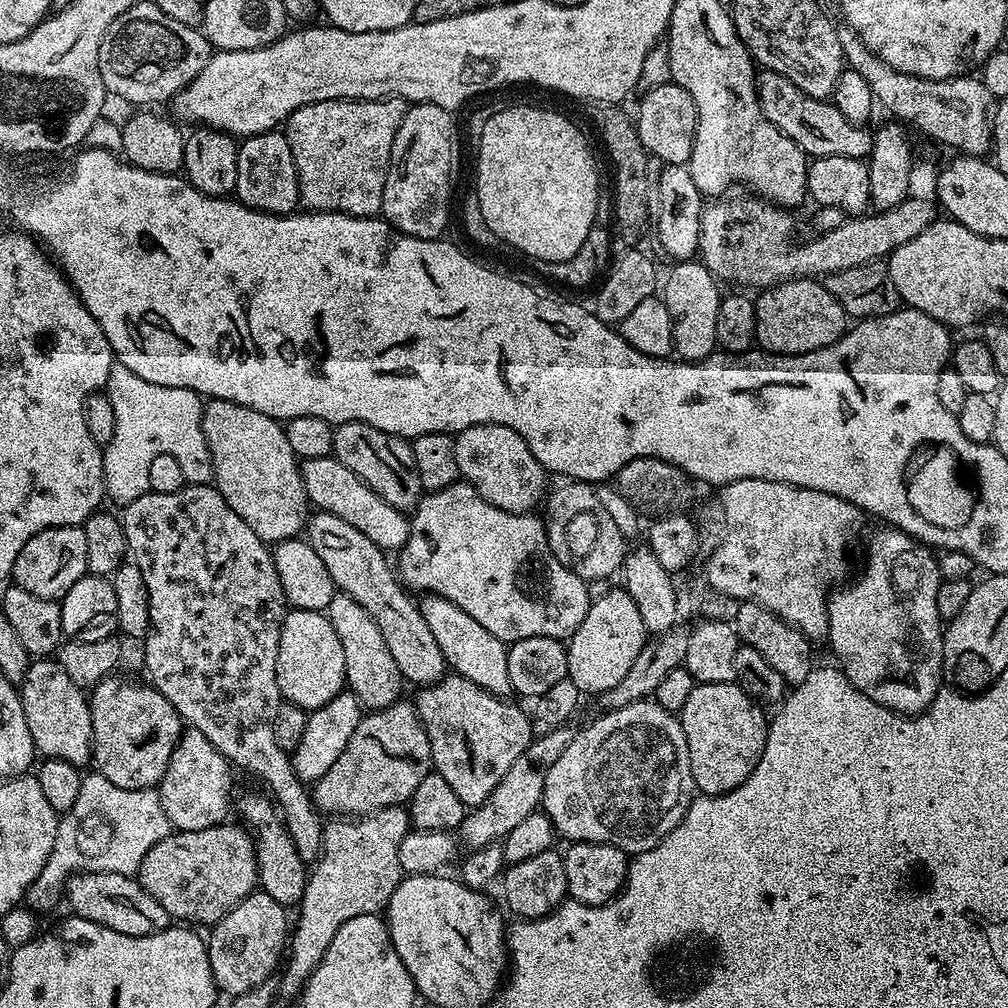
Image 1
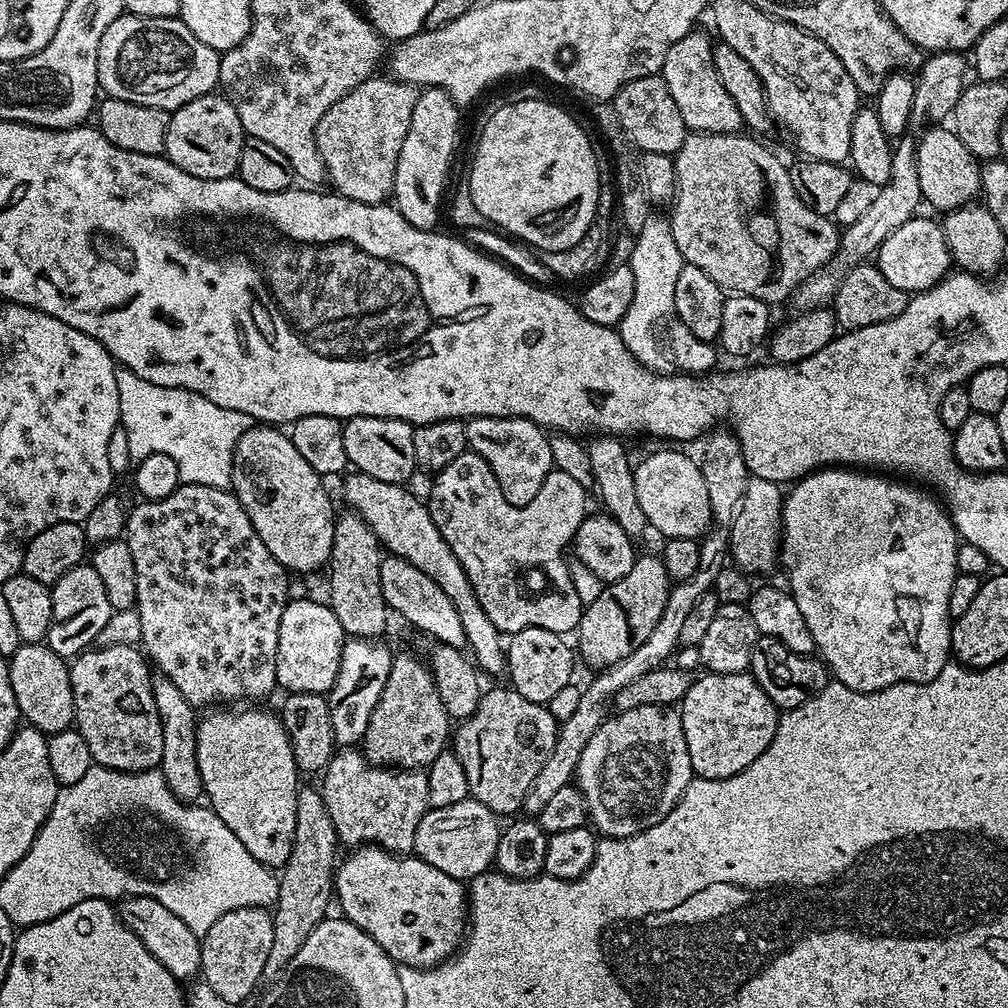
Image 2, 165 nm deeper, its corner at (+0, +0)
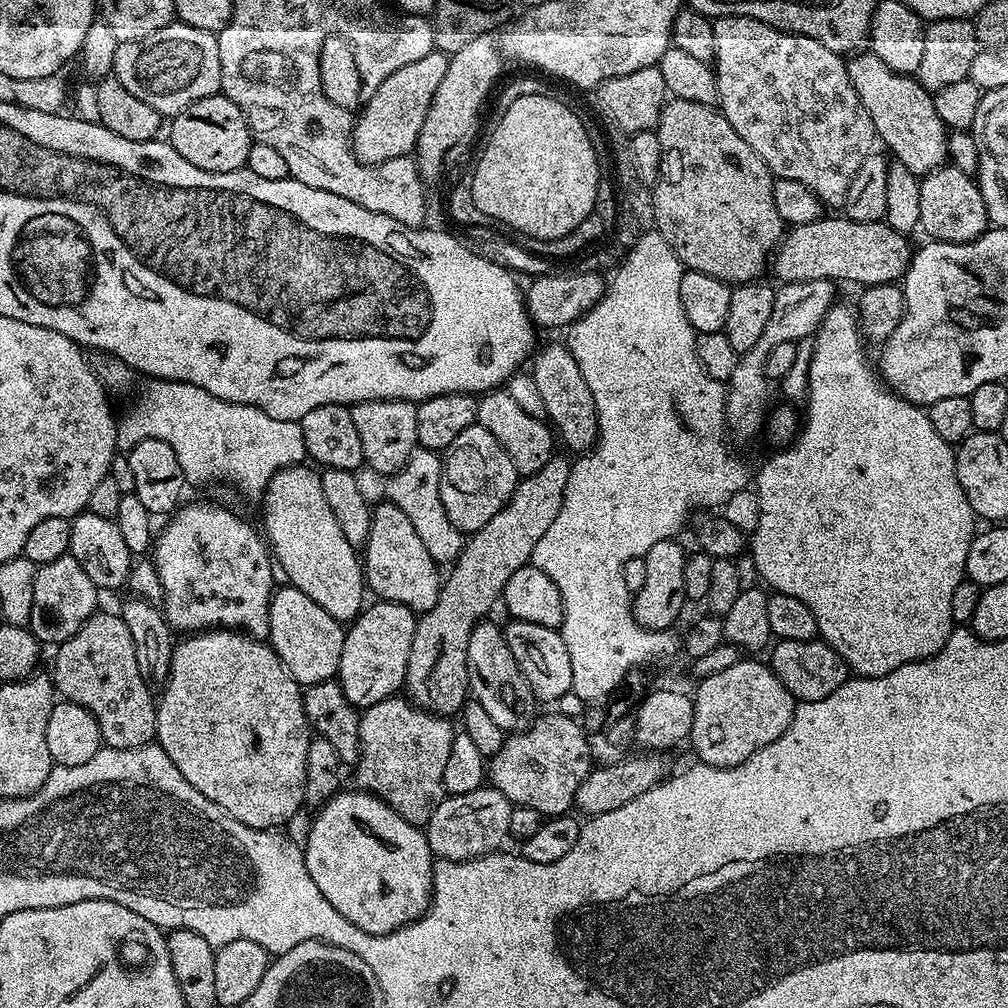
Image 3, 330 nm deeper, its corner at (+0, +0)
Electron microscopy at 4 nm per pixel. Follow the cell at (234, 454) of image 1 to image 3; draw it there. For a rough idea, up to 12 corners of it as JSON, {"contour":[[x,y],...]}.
{"contour":[[320,472],[264,487],[263,535],[287,583],[351,622],[364,565]]}

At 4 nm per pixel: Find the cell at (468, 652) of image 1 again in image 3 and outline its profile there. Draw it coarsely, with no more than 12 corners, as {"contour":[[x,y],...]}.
{"contour":[[398,506],[372,508],[362,546],[376,600],[423,614],[441,569]]}

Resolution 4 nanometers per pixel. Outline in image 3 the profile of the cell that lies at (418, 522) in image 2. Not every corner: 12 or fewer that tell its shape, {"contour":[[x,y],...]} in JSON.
{"contour":[[481,622],[466,646],[468,687],[505,734],[536,719],[503,627]]}

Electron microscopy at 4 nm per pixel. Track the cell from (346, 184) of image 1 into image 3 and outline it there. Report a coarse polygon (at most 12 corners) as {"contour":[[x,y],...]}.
{"contour":[[433,51],[394,70],[352,128],[361,164],[409,155],[446,74]]}

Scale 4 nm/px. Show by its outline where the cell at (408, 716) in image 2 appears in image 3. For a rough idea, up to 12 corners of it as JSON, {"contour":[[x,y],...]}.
{"contour":[[560,454],[465,539],[417,619],[404,675],[417,708],[470,696],[466,646],[562,510]]}

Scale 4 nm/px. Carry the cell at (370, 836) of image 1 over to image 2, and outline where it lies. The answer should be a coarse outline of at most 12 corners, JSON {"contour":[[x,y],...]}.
{"contour":[[344,746],[318,787],[341,845],[412,852],[427,771]]}

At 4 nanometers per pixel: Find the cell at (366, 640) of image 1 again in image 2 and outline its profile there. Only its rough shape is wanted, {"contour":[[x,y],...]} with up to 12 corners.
{"contour":[[341,511],[326,603],[349,637],[380,638],[390,609],[370,525]]}

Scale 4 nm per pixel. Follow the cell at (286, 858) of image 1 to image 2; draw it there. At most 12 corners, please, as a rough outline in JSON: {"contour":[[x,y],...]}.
{"contour":[[264,706],[205,711],[203,795],[280,870],[302,776]]}

